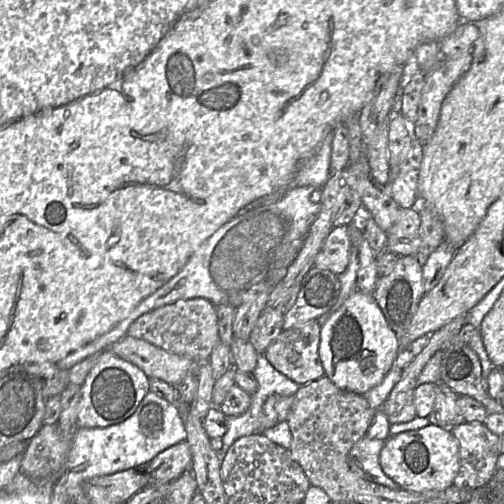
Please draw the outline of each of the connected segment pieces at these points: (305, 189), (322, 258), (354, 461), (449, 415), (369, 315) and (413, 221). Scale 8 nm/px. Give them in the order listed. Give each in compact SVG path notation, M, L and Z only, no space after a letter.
M290 186L277 201L237 215L208 238L173 278L142 300L128 317L111 331L71 352L57 363L58 367L70 370L87 357L106 350L128 336L129 326L141 315L178 300L205 298L215 306L230 305L236 309L260 293L271 292L286 276L320 212L320 193L321 188L313 186Z
M348 226L337 227L325 239L314 259L314 266L340 274L348 266L350 248Z
M361 438L350 450L350 468L365 479L393 490L401 489L381 468L379 457L385 440Z
M442 382L436 385L434 406L428 416L431 425L452 428L466 423L457 405L459 395Z
M358 289L321 326L320 360L325 375L342 390L364 395L380 384L394 367L399 351L398 336L390 328L373 295Z
M400 208L396 221L386 232L387 251L398 256L415 256L421 243L420 224L417 208Z

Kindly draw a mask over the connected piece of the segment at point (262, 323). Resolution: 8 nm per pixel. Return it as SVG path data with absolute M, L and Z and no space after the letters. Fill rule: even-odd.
M266 307L260 314L250 342L258 353L264 353L270 343L283 331L284 315L275 307Z

